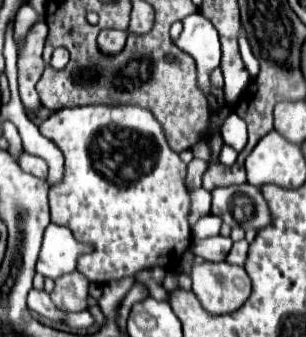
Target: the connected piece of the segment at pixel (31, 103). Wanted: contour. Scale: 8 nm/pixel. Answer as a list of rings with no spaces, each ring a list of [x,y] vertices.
[[[41,21],[29,31],[29,35],[25,39],[25,47],[23,47],[23,51],[19,53],[19,59],[17,59],[19,95],[21,95],[25,109],[29,111],[29,115],[33,119],[37,119],[39,109],[41,109],[41,101],[39,101],[39,95],[35,91],[35,83],[39,81],[43,67],[45,67],[43,59],[41,59],[45,37],[47,37],[47,25]]]

